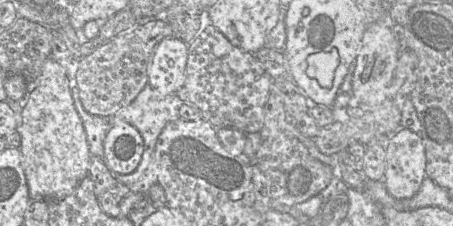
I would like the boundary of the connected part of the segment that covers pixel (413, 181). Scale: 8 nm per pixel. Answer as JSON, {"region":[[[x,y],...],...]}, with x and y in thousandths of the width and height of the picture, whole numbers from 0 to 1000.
{"region":[[[881,566],[850,633],[852,748],[845,810],[876,885],[912,872],[940,783],[940,690],[932,611]]]}

